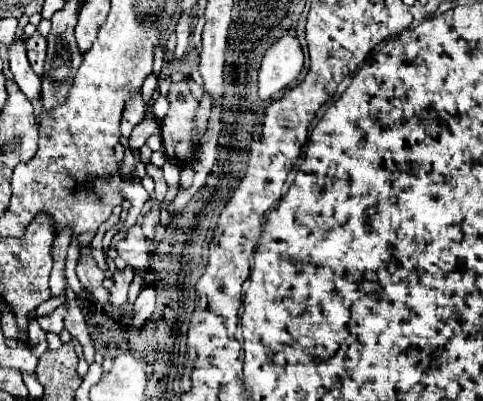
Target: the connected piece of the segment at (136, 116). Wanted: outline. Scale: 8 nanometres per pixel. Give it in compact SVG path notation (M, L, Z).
M138 97L126 101L126 109L122 113L122 125L120 125L120 133L124 139L130 139L130 133L134 131L134 127L144 119L144 103Z

